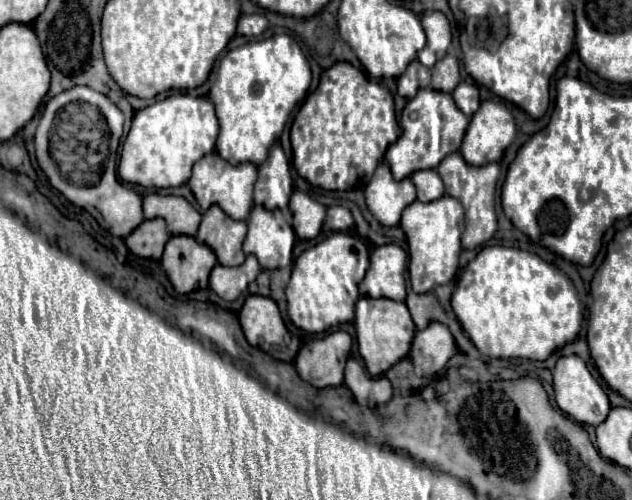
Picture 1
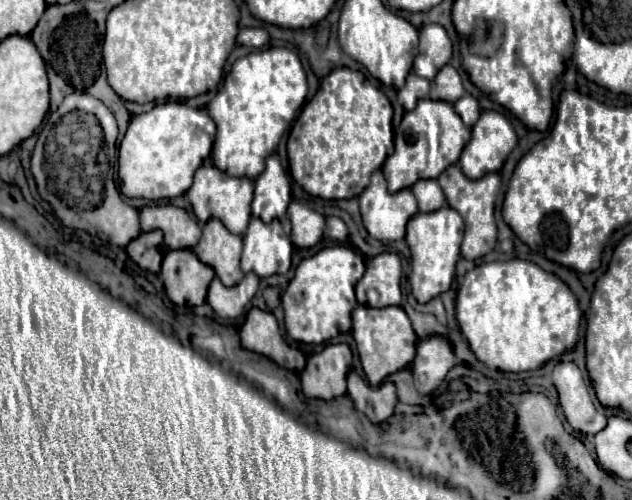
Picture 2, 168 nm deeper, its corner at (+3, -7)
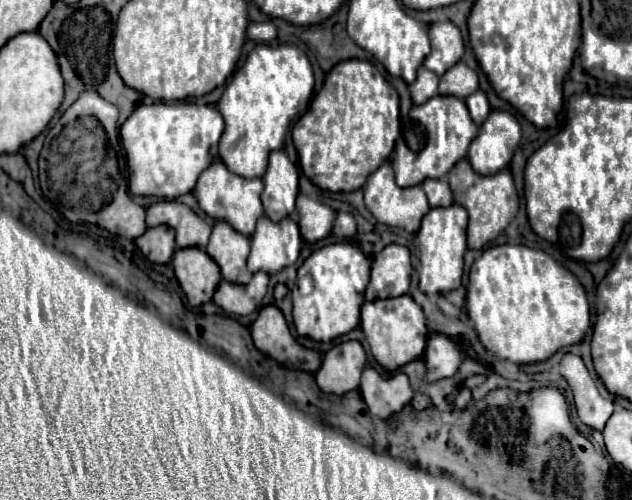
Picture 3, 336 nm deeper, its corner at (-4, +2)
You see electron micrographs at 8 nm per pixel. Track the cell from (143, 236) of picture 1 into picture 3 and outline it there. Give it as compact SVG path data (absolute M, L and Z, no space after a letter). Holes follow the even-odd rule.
M165 225L147 229L141 237L135 239L135 243L141 249L141 253L153 263L167 263L175 253L173 229Z

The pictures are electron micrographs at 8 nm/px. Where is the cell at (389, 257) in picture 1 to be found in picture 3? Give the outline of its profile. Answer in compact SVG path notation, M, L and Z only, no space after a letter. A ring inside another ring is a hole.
M387 245L371 265L371 283L375 299L399 297L409 291L411 283L411 257L403 245Z

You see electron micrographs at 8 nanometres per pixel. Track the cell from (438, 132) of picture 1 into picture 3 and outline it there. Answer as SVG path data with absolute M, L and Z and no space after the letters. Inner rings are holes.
M435 95L423 105L415 105L403 119L401 119L401 137L395 143L395 151L391 155L393 171L397 173L399 163L399 175L397 185L399 187L411 187L419 185L425 179L443 179L451 167L461 161L467 155L469 143L477 137L477 125L469 119L469 111L465 107L463 99L457 97L441 97Z

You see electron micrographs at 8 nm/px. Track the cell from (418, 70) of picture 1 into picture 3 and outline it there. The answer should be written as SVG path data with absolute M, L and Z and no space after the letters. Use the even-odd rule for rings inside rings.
M419 67L417 69L417 81L409 85L413 103L421 105L427 99L431 99L433 95L437 95L437 83L439 83L439 77L433 75L433 71L429 71L425 67Z

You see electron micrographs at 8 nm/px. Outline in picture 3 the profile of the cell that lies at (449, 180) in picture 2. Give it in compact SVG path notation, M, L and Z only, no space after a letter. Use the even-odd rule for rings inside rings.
M461 159L453 171L447 175L449 187L453 191L455 203L467 209L469 213L469 231L467 231L467 247L469 249L483 249L489 241L493 241L517 215L519 199L513 185L513 177L509 169L499 171L497 175L477 175L467 159Z

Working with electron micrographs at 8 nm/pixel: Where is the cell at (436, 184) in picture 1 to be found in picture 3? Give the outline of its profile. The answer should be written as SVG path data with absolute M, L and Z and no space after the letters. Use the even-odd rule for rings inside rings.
M425 179L423 189L431 207L449 207L453 203L453 195L445 179Z

